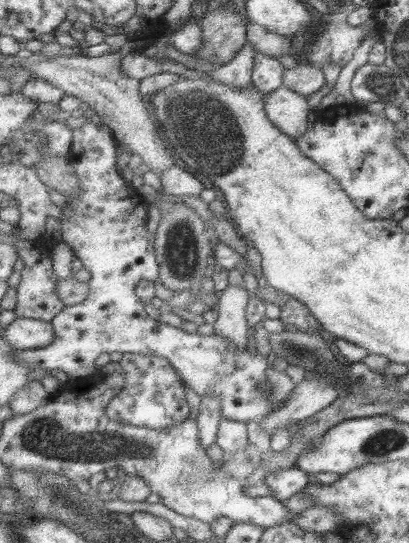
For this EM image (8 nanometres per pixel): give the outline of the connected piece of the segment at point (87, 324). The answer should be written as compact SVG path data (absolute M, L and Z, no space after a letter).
M91 121L74 129L74 145L72 148L76 160L72 162L79 178L81 191L75 197L69 197L63 207L63 219L60 220L62 237L69 244L77 257L83 263L83 268L92 272L90 295L79 305L66 306L53 321L55 340L51 344L38 349L16 348L18 358L26 362L30 370L62 370L72 381L83 376L97 374L97 358L105 352L121 352L124 354L139 354L140 356L159 356L167 359L177 370L178 374L193 387L202 397L213 395L222 398L224 418L259 424L265 417L269 417L275 409L280 409L290 400L290 394L297 386L287 371L277 371L273 365L254 353L241 350L229 338L218 333L201 335L190 333L182 328L168 326L159 320L153 320L145 312L144 300L138 295L138 284L142 280L155 281L159 279L159 262L155 253L155 234L149 231L149 214L144 213L148 205L135 188L127 188L121 176L117 160L119 140L114 131L107 124L97 125Z

